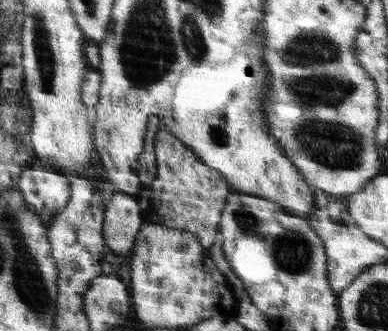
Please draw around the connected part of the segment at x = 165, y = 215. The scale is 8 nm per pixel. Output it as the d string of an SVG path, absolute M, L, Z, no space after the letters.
M159 129L155 140L155 162L157 176L147 186L156 203L163 203L164 211L154 211L152 222L161 223L163 226L189 231L200 239L202 247L209 249L213 243L219 240L219 226L223 215L224 201L230 198L228 180L222 179L222 174L204 164L200 159L192 155L191 149L184 149L184 171L182 171L182 140L174 137L168 130Z

